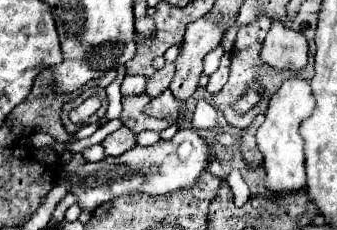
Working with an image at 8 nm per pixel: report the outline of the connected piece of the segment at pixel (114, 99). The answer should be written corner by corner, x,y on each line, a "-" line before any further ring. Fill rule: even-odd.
121,65
117,68
116,79
105,89
108,99
108,108
105,117
108,121
120,118
122,112
122,94
120,92
120,83
123,81
124,76
126,76
126,69
124,65

